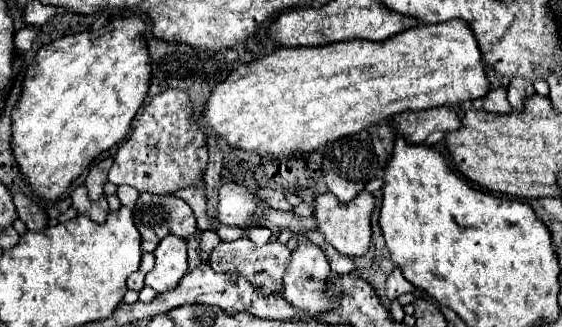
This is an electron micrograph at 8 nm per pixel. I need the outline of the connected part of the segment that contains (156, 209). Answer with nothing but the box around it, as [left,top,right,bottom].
[133,193,197,253]

